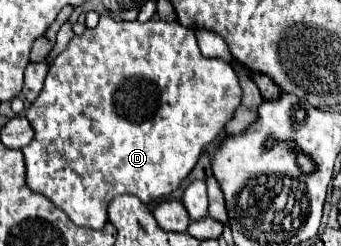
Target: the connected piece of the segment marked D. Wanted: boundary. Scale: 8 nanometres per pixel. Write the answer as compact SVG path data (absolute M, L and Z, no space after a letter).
M101 16L97 28L85 28L81 36L73 36L69 46L51 62L41 94L37 96L35 102L31 102L31 106L25 112L35 132L33 140L25 148L21 148L25 156L25 184L33 192L39 192L45 198L49 198L77 226L87 226L93 230L103 228L103 224L107 222L107 206L113 198L121 194L131 194L131 196L137 196L143 204L151 204L151 202L157 202L161 196L167 196L175 188L179 188L179 184L197 164L197 158L201 156L205 146L213 142L219 136L219 132L225 128L225 124L233 118L233 112L239 104L241 104L241 86L235 70L225 60L205 58L199 52L195 32L191 28L183 28L179 22L163 22L159 18L153 18L149 22L137 22L137 20L123 22L123 20L113 20L111 16Z

